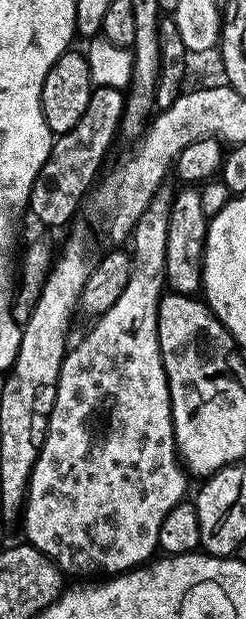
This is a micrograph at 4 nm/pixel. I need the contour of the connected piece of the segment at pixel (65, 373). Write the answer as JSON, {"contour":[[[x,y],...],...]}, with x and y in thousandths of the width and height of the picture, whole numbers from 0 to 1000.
{"contour":[[[675,299],[646,302],[618,318],[602,338],[585,338],[585,344],[553,357],[537,375],[545,405],[537,404],[528,446],[520,447],[520,460],[504,460],[504,473],[488,473],[488,481],[472,486],[472,493],[455,493],[455,499],[439,499],[378,517],[382,530],[305,561],[297,556],[272,565],[268,580],[252,585],[244,596],[236,633],[228,635],[220,659],[203,669],[203,685],[187,695],[179,719],[163,725],[163,738],[146,738],[130,771],[114,777],[106,817],[89,821],[81,840],[81,853],[89,851],[93,861],[106,863],[93,864],[102,876],[142,884],[163,893],[191,897],[228,911],[236,921],[272,931],[459,932],[496,927],[500,922],[537,922],[549,916],[581,914],[598,906],[622,905],[646,889],[642,869],[650,868],[650,848],[667,848],[667,835],[683,835],[683,829],[699,829],[699,822],[715,822],[715,816],[760,805],[756,774],[764,775],[764,767],[711,721],[691,630],[683,628],[675,598],[659,588],[650,557],[642,556],[642,493],[659,486],[675,464],[683,351],[707,323],[707,309],[695,304],[683,305],[683,302]]]}

